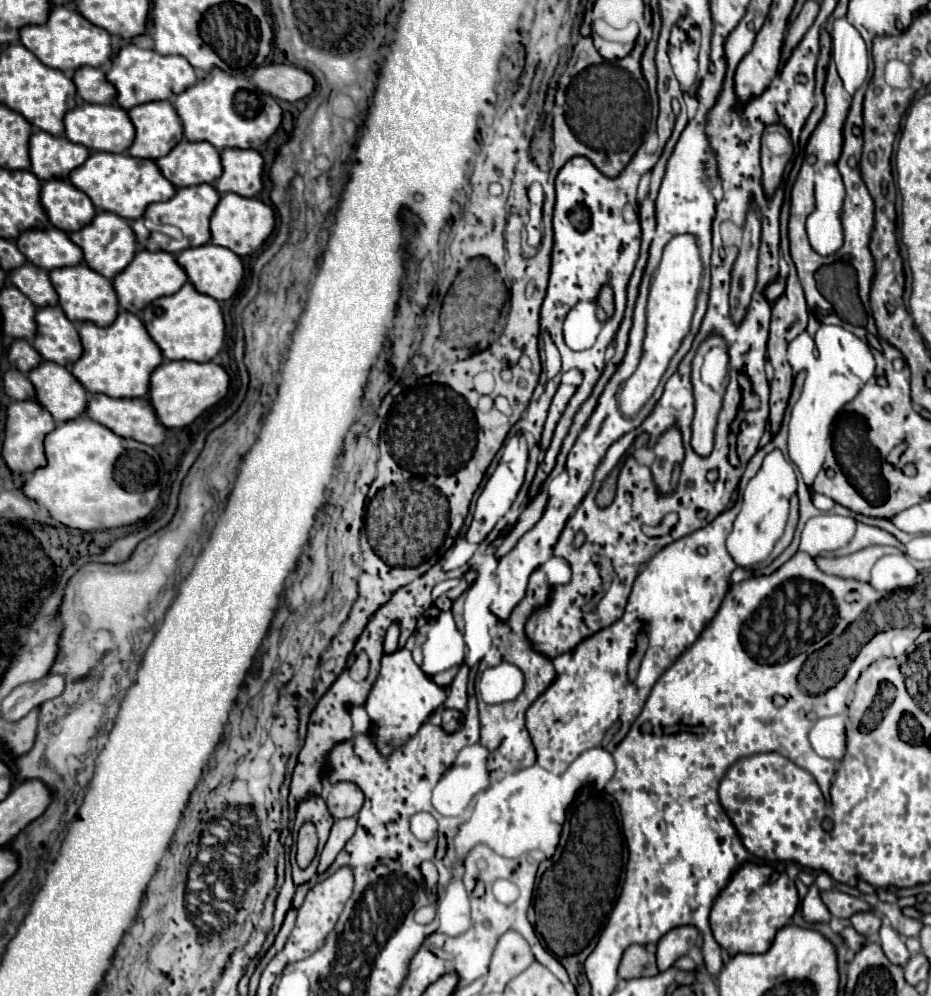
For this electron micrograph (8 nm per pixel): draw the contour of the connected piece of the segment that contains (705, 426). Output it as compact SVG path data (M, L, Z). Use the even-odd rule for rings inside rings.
M710 336L708 340L704 340L704 344L700 344L694 362L692 362L692 386L694 386L694 398L696 398L696 412L694 412L694 420L692 420L692 448L698 456L710 456L712 448L714 448L714 428L716 428L716 418L722 406L722 398L724 398L724 390L726 384L722 384L722 388L718 392L714 392L710 386L702 384L700 380L700 368L704 362L704 356L712 350L712 348L726 348L726 342L720 340L718 336Z

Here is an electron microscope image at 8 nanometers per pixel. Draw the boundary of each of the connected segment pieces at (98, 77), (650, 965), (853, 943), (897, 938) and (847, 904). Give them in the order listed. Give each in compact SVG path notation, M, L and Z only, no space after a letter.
M84 66L76 70L74 84L78 88L78 96L92 104L112 104L116 102L116 88L106 80L106 74L100 68Z
M630 946L626 948L620 968L618 968L618 976L624 980L632 980L632 978L640 978L640 976L654 976L658 972L656 968L656 956L646 952L644 946Z
M848 926L844 932L842 932L842 936L844 936L844 940L846 940L846 944L854 950L854 952L858 952L864 944L866 944L866 936L864 934L858 934L852 926Z
M884 922L880 928L880 946L884 948L884 954L888 956L888 960L896 966L904 966L910 958L904 938L888 922Z
M826 890L826 892L822 892L822 900L824 900L826 908L830 910L830 914L836 916L836 918L850 918L856 912L870 910L868 902L864 902L862 898L848 896L848 894L840 892L840 890Z

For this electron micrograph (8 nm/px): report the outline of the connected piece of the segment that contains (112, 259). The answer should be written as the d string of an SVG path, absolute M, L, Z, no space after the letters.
M98 212L90 224L78 232L72 232L70 238L84 250L84 262L106 278L120 274L136 254L136 236L130 224L114 212Z

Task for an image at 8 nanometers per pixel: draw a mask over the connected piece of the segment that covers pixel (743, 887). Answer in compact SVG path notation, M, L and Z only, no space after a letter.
M746 862L730 880L730 884L720 892L712 906L710 926L716 942L730 954L762 954L774 942L776 932L790 922L798 908L796 884L786 872L778 872L772 866L758 866Z

